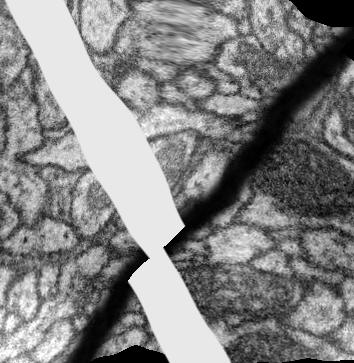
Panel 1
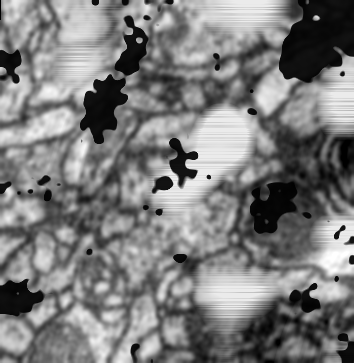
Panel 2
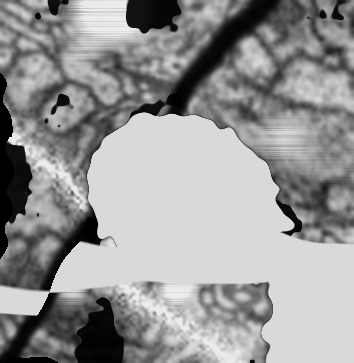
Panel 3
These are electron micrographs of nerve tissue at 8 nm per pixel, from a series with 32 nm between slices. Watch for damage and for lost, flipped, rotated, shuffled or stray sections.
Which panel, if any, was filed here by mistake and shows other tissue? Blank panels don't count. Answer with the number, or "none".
none

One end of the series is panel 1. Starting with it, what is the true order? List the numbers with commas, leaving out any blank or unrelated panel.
1, 2, 3

